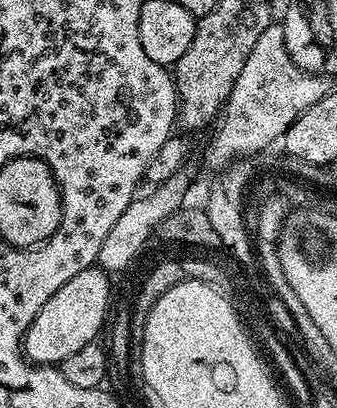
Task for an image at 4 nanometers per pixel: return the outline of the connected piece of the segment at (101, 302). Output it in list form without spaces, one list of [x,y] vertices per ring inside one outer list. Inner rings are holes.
[[[102,268],[82,270],[45,300],[45,308],[37,312],[23,336],[23,353],[28,362],[36,366],[55,366],[100,337],[99,329],[103,321],[108,321],[107,305],[111,302],[111,282],[107,278],[110,278],[108,271]]]

